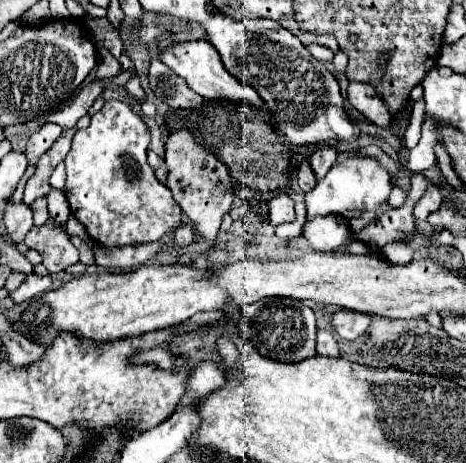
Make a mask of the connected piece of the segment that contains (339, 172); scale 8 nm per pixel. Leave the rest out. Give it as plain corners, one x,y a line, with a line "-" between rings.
349,159
345,163
333,165
329,173
317,181
315,189
305,195
307,219
325,215
347,217
353,211
379,213
387,205
389,195
391,195
391,177
383,167
379,167
373,159

